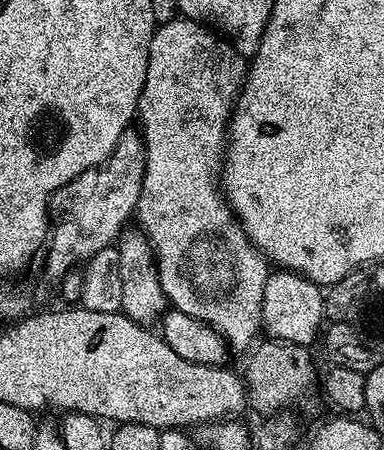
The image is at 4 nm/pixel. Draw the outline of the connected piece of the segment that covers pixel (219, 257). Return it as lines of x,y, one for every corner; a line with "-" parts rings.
175,18
166,24
158,24
152,34
152,42
148,46
148,70
144,78
144,90
138,99
136,113
136,120
140,125
142,134
142,145
146,148
146,169
143,172
142,189
136,209
136,221
138,220
137,227
146,236
146,241
149,242
150,248
154,252
154,263
158,270
160,286
164,290
167,301
177,311
188,314
192,318
204,322
212,330
216,330
226,339
226,343
231,349
246,347
246,349
249,349
255,343
254,335
259,335
262,326
262,299
264,298
264,286
268,275
266,257
255,248
253,242
246,236
245,230
238,223
238,217
226,203
225,195
220,187
228,121
230,113
234,110
234,101
237,100
239,92
242,91
242,84
246,81
247,71
247,57
241,56
234,49
234,45
229,39
215,34
207,25
197,20
185,18

